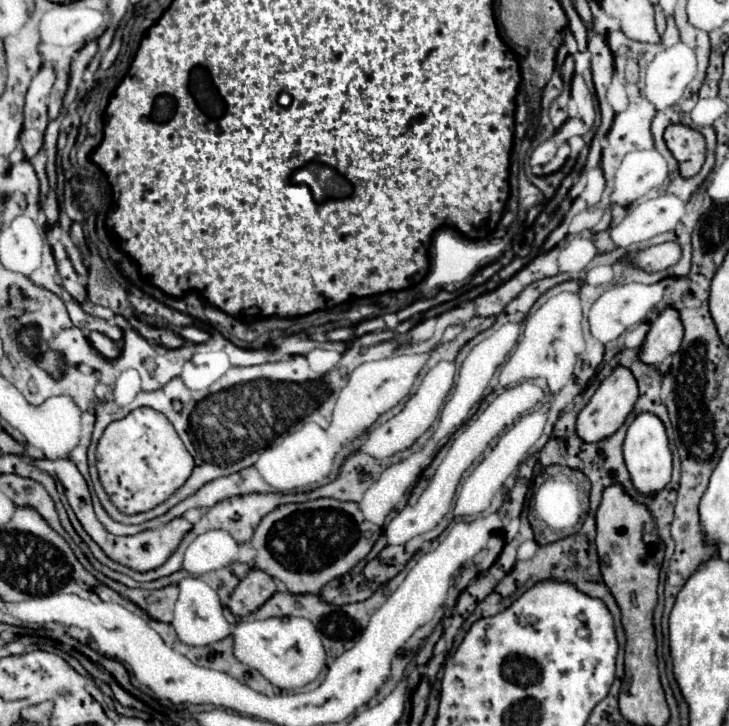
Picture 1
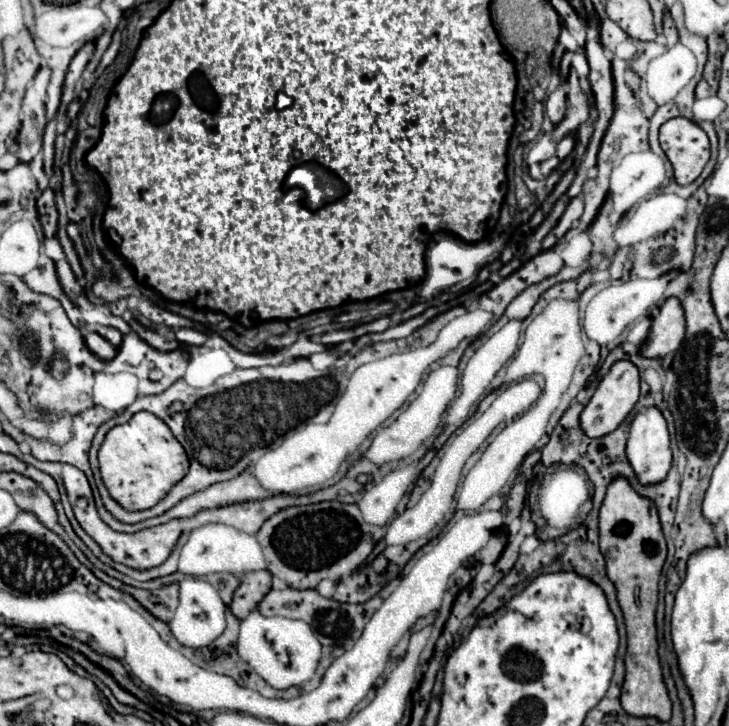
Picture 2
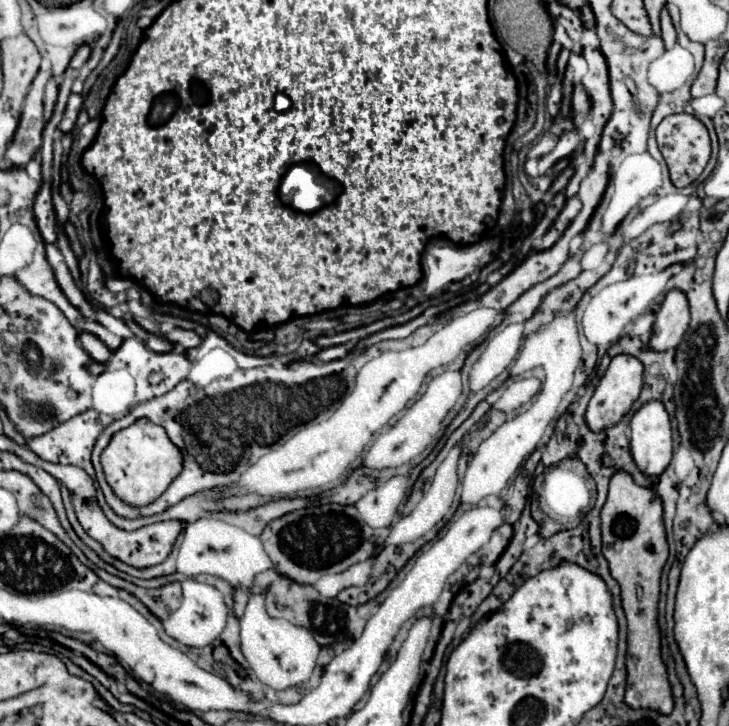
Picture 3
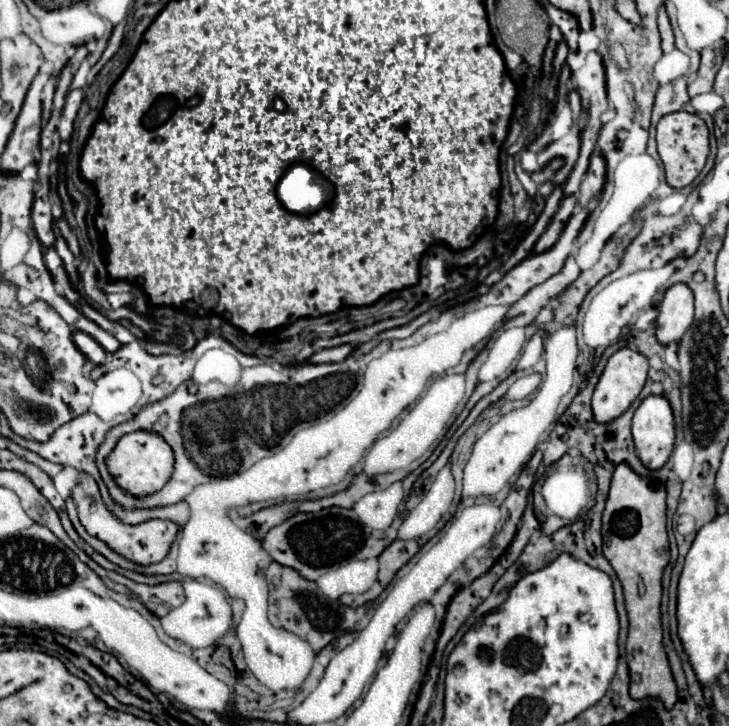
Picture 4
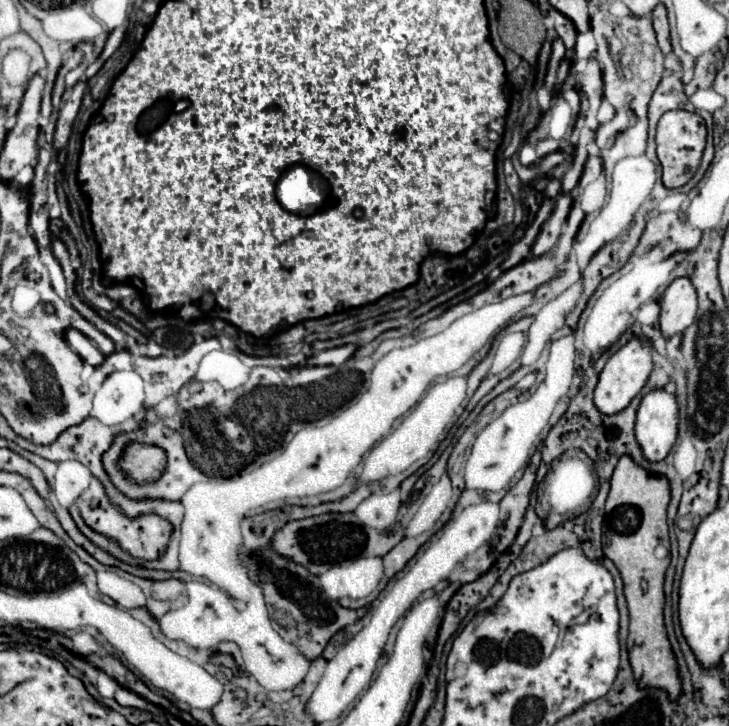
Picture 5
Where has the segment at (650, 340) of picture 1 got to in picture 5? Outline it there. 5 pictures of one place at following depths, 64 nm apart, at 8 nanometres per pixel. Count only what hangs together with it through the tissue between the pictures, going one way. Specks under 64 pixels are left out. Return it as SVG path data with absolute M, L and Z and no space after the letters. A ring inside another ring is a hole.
M676 278L660 302L660 330L670 338L682 334L696 320L696 290L690 280Z

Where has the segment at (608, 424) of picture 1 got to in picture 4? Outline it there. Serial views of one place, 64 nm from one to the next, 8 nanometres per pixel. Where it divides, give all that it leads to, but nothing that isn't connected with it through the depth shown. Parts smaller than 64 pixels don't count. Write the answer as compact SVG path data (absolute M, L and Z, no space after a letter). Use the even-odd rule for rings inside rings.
M622 348L616 354L612 354L600 376L598 386L594 390L594 396L592 396L594 422L606 424L606 422L618 418L620 414L624 414L630 408L630 404L636 400L640 390L644 388L646 376L648 376L648 360L644 360L644 356L640 356L638 352L632 352L630 348Z

